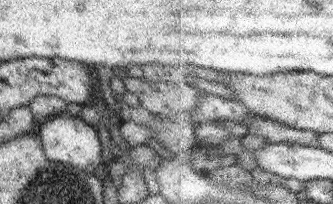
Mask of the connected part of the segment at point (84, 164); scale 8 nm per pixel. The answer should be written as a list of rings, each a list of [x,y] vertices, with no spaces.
[[[61,112],[48,118],[39,127],[38,134],[42,140],[42,150],[47,160],[52,160],[54,163],[72,164],[90,173],[94,173],[98,166],[103,163],[100,157],[102,144],[96,128],[93,125],[87,124],[78,115]]]

